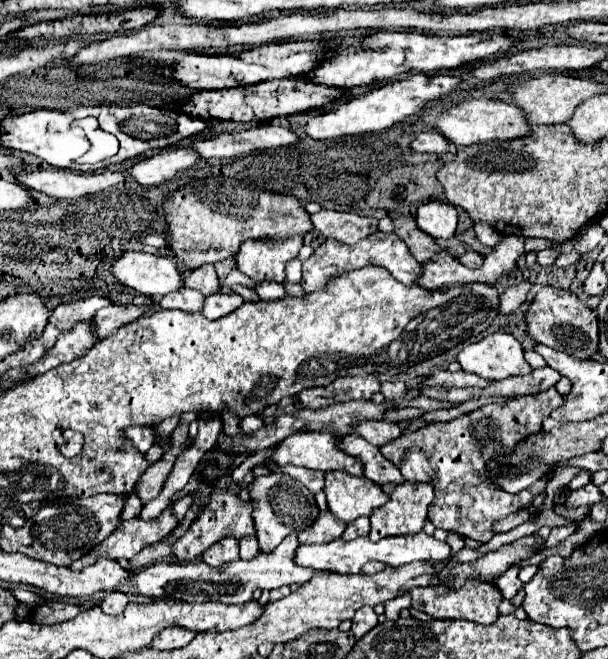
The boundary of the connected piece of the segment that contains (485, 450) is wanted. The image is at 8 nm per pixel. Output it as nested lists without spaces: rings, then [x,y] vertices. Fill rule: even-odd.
[[[555,388],[535,396],[485,404],[455,420],[427,424],[415,432],[403,432],[399,438],[387,442],[381,452],[401,470],[405,480],[427,482],[435,488],[435,500],[429,508],[429,520],[435,528],[459,532],[477,542],[489,542],[491,536],[495,536],[493,526],[497,520],[531,506],[549,484],[547,472],[543,480],[517,494],[501,490],[491,474],[491,468],[499,468],[497,456],[509,456],[519,442],[533,432],[541,432],[541,422],[561,404],[563,396]]]

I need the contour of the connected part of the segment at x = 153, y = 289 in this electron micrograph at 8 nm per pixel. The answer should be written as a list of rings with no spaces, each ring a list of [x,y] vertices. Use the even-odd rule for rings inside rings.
[[[125,252],[111,268],[115,278],[139,294],[161,298],[185,286],[183,274],[169,256],[147,252]]]

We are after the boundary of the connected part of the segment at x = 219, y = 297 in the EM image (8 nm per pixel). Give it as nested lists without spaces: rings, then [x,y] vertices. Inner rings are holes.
[[[211,294],[205,298],[203,304],[203,316],[209,320],[217,320],[221,316],[231,314],[233,310],[237,310],[243,304],[243,298],[239,294]]]

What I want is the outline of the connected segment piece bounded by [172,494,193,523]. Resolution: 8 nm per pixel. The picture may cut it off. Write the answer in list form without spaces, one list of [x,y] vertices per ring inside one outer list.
[[[188,494],[172,504],[172,509],[179,523],[183,521],[186,512],[192,505],[192,502],[193,502],[193,497]]]

